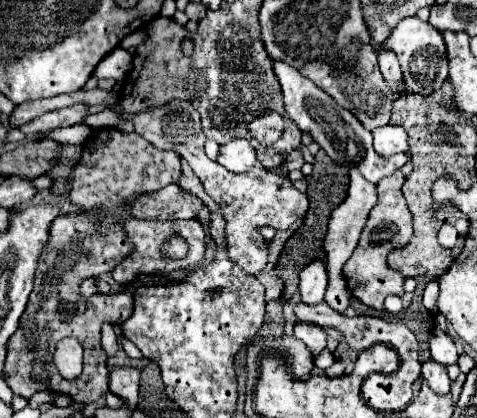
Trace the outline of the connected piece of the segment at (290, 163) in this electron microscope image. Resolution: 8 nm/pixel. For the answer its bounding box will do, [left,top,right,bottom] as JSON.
[284,150,304,170]

